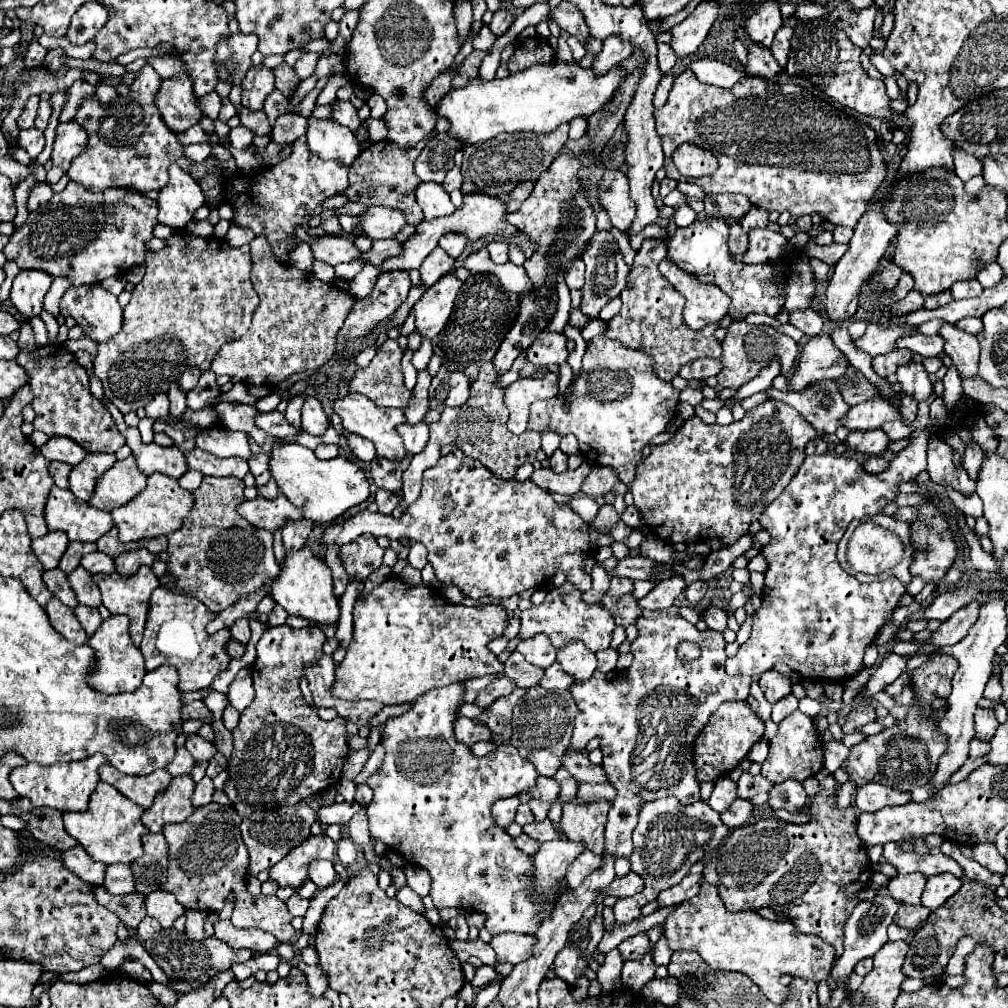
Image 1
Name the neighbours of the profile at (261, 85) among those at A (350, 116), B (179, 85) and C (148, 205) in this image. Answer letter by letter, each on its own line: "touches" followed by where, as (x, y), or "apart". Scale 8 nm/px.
A: apart
B: apart
C: apart

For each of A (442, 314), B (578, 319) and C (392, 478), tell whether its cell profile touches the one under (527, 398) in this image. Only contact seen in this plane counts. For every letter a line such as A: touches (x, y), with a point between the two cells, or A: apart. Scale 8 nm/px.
A: apart
B: apart
C: apart

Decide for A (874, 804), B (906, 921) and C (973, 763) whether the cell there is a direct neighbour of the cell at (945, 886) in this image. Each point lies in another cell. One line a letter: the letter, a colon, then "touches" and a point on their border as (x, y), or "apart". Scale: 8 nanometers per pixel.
A: apart
B: touches (926, 907)
C: apart

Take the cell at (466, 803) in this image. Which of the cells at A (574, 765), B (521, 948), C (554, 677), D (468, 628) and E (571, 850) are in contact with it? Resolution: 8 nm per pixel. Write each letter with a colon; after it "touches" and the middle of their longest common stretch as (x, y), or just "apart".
A: apart
B: touches (513, 933)
C: apart
D: touches (437, 686)
E: touches (533, 884)

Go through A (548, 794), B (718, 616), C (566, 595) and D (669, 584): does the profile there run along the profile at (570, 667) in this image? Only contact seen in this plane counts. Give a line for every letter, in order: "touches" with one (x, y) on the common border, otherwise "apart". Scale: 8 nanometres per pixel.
A: apart
B: apart
C: touches (579, 640)
D: apart

